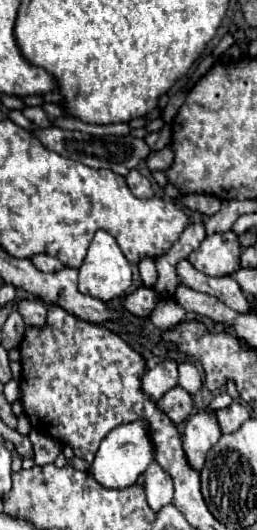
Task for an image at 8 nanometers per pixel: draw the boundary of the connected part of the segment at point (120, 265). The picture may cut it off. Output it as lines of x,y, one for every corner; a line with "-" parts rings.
98,231
88,247
88,255
80,267
80,279
78,279
78,289
82,293
88,293
100,301
110,301
116,297
126,295
126,291
132,285
132,271
130,263
126,261
122,249
118,247
118,241
108,233
108,231

